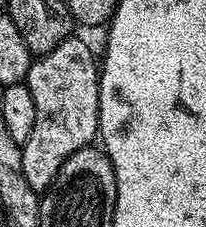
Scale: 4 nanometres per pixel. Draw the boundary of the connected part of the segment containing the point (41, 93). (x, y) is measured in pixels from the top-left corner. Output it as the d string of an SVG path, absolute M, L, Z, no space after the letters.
M76 35L67 37L65 41L58 43L58 47L54 47L54 51L50 51L41 57L36 57L28 72L26 83L30 87L30 95L34 95L34 131L30 131L30 139L26 139L26 143L22 146L20 154L22 155L22 171L26 175L26 183L30 183L30 187L37 191L49 189L52 186L52 180L58 175L62 163L66 163L66 159L70 159L70 155L74 155L74 151L93 144L97 140L100 131L100 70L98 68L98 57L97 54L95 57L92 54L91 47L86 42L79 41L78 37Z

